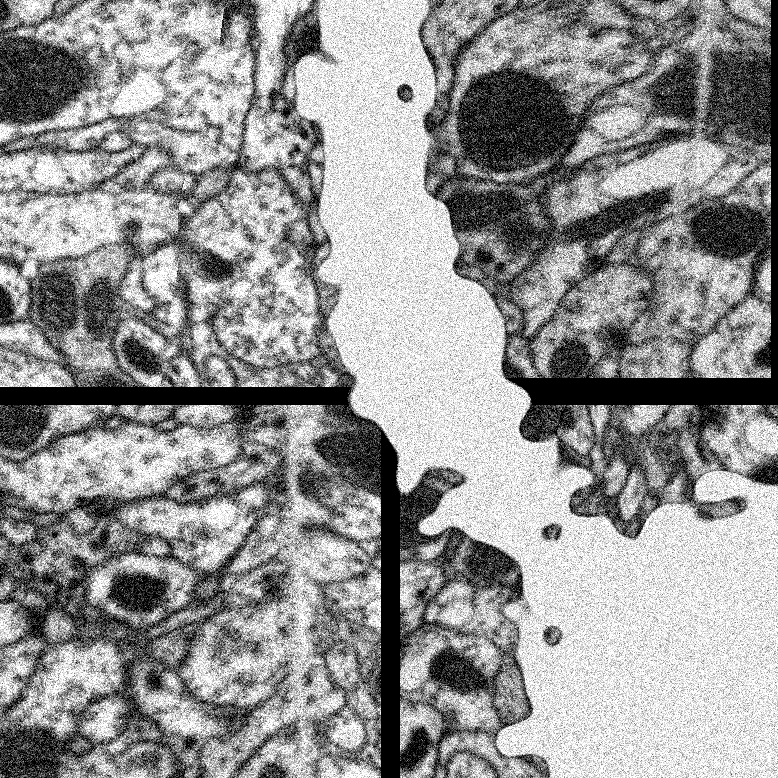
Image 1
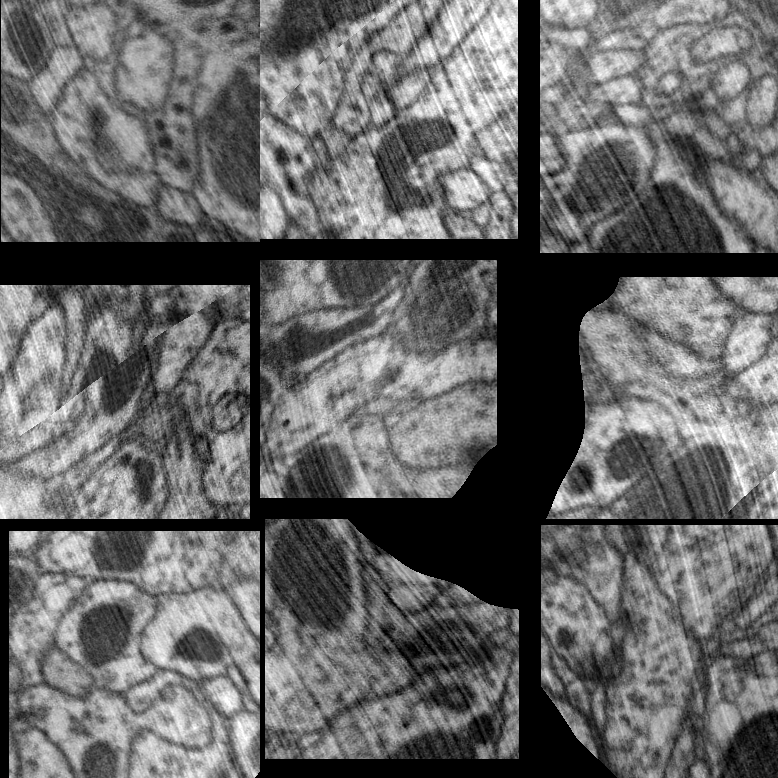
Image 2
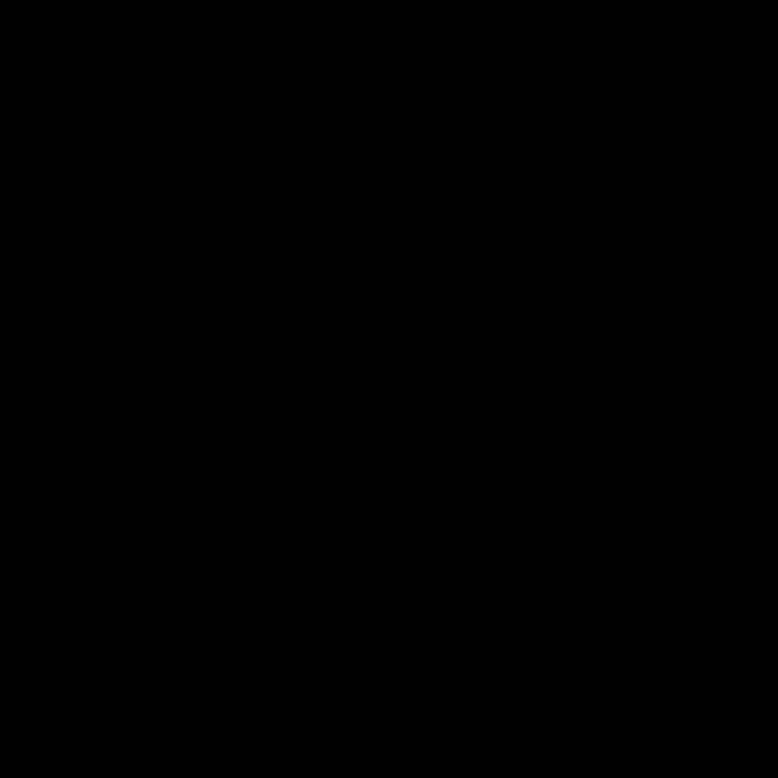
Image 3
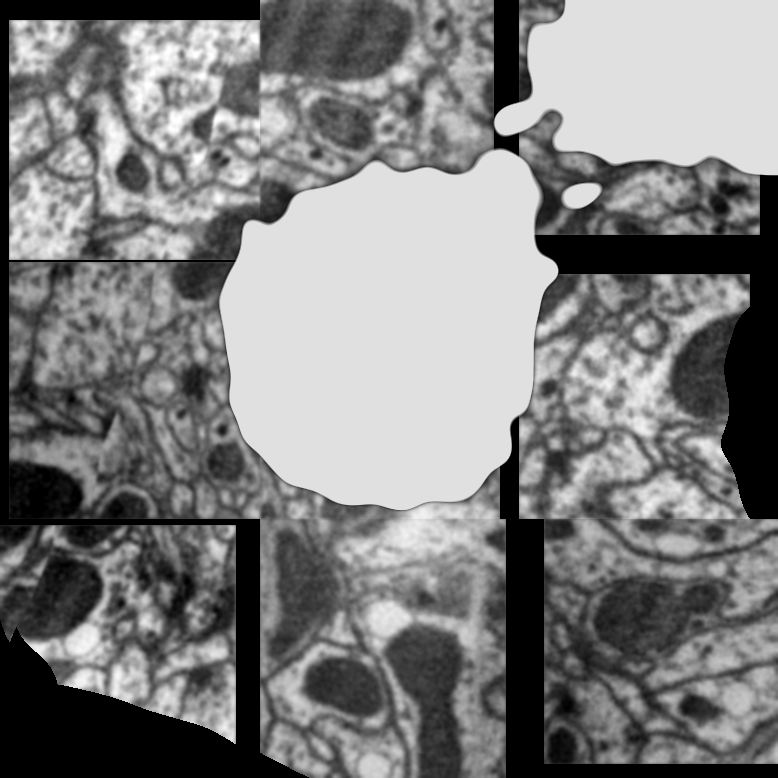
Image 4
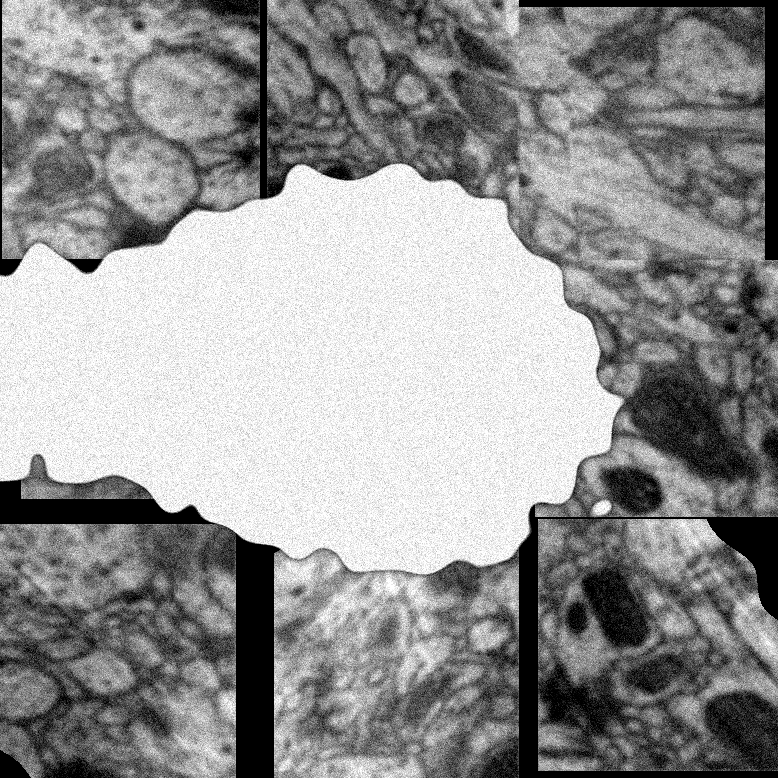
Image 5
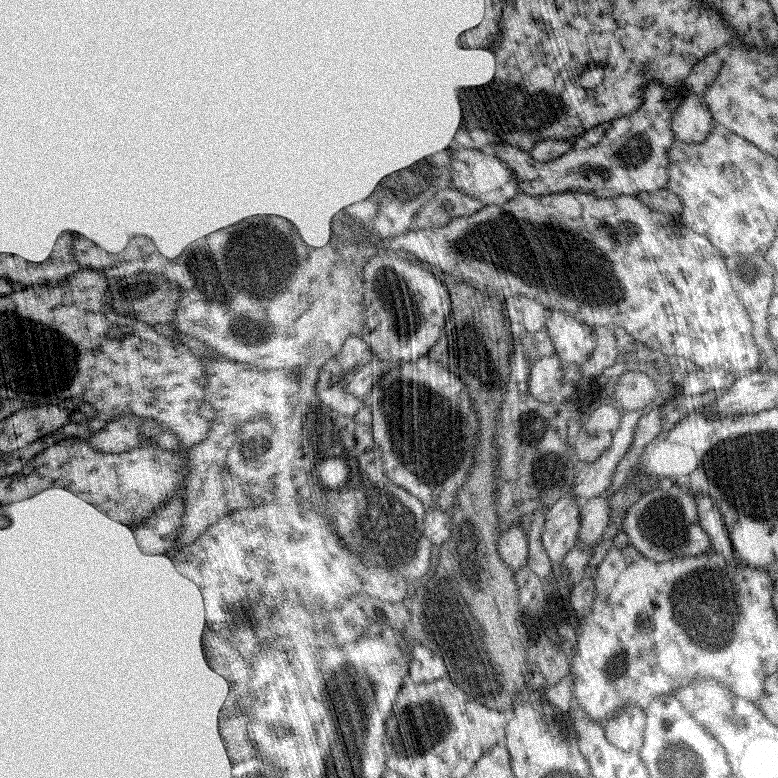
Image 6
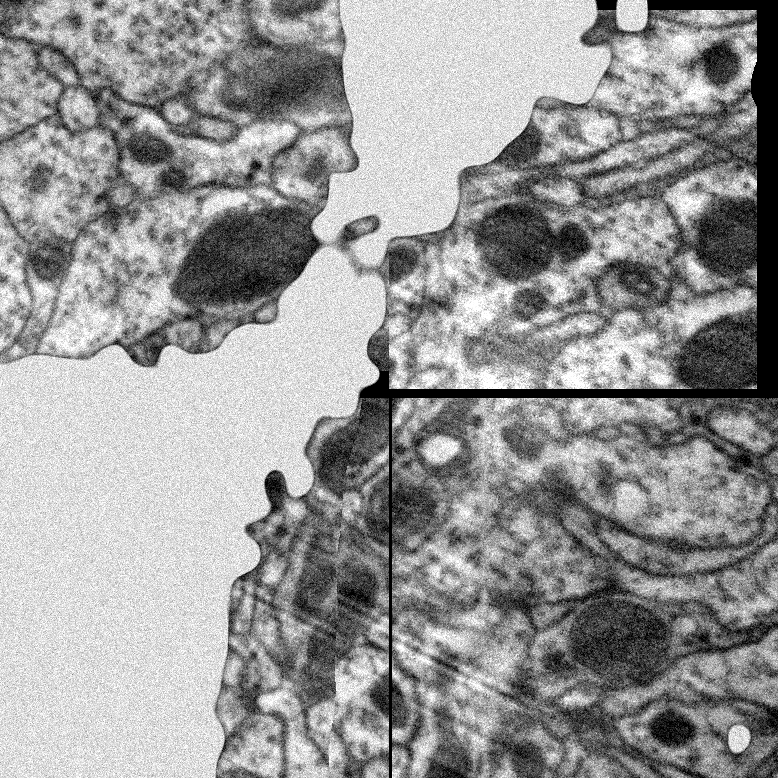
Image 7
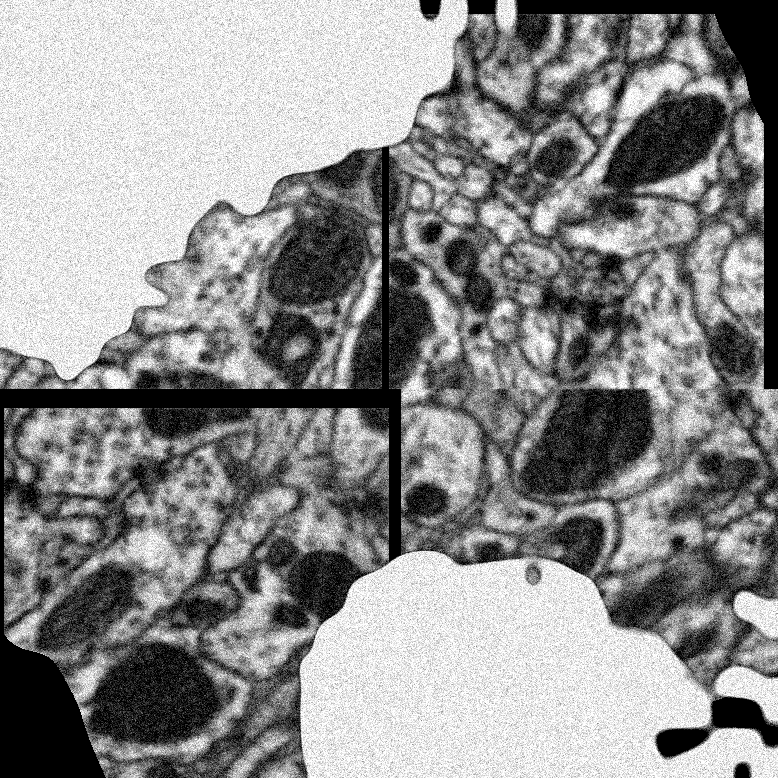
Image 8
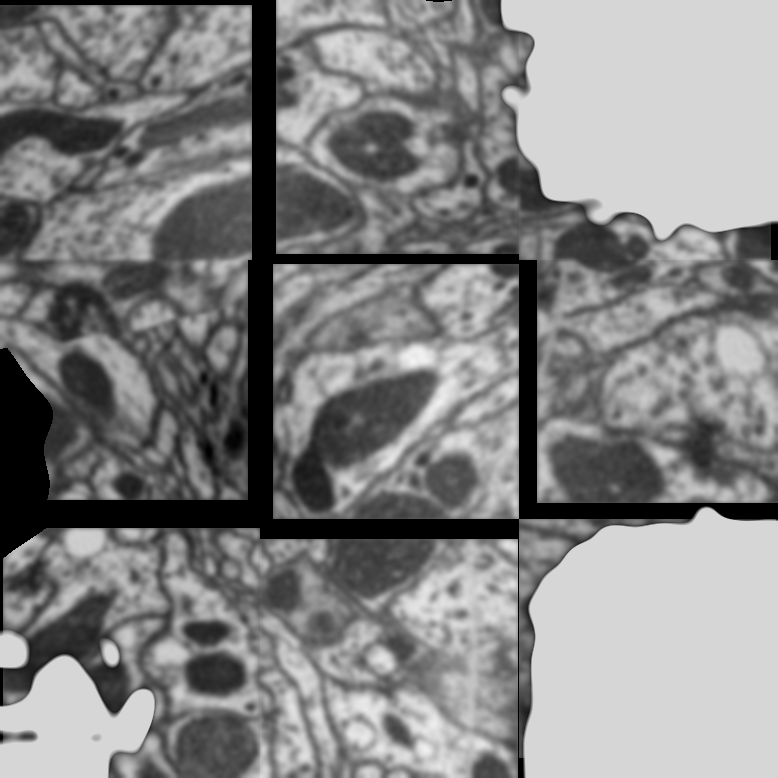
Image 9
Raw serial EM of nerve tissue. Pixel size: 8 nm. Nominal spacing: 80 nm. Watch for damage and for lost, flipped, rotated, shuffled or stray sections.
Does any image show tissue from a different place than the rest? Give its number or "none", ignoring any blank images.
5

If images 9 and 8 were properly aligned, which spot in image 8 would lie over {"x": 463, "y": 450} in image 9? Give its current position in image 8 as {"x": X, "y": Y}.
{"x": 293, "y": 369}

